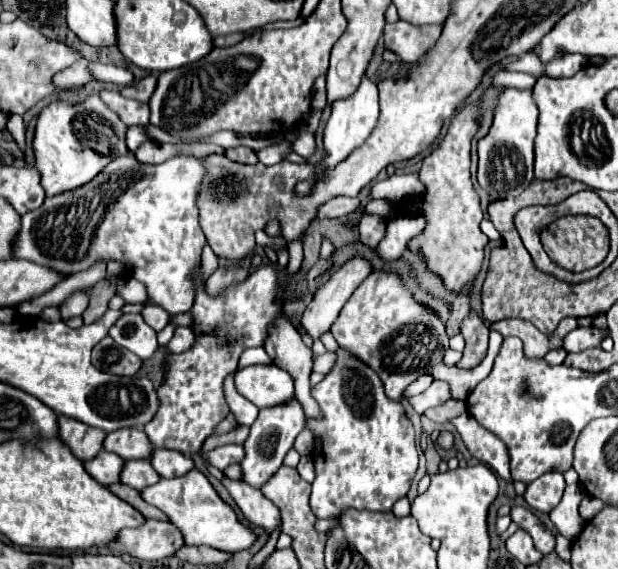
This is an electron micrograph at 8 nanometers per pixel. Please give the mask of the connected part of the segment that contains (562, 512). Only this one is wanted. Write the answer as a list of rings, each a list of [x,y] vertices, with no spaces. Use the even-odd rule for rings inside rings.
[[[567,485],[561,503],[549,513],[557,531],[569,541],[573,541],[585,525],[585,521],[579,515],[579,503],[583,497],[585,497],[585,491],[581,489],[581,485]]]

